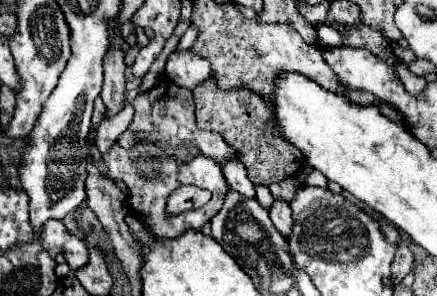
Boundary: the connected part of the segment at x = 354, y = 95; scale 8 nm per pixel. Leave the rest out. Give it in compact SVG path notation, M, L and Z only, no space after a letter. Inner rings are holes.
M344 88L344 96L348 96L352 102L358 102L358 104L374 104L376 102L376 98L368 92L352 92L352 90Z

